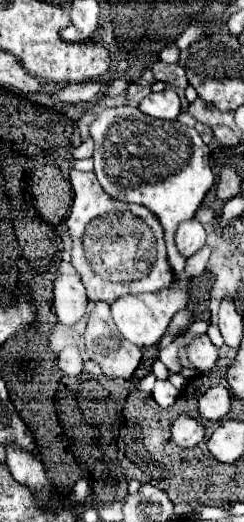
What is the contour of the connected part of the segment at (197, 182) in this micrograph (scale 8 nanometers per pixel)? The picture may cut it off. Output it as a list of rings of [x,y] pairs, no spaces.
[[[131,105],[105,109],[93,123],[93,159],[99,183],[111,197],[139,203],[159,217],[165,231],[169,265],[177,275],[183,273],[185,257],[175,247],[175,231],[181,221],[195,215],[205,193],[215,183],[209,167],[209,147],[193,127],[179,121],[151,119]]]

